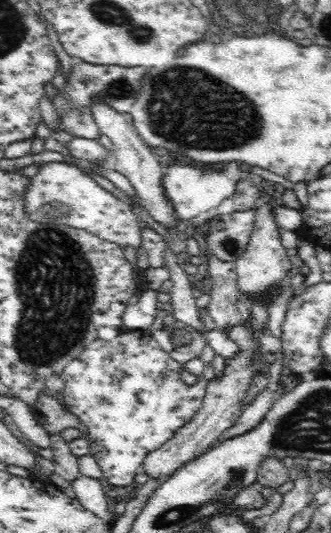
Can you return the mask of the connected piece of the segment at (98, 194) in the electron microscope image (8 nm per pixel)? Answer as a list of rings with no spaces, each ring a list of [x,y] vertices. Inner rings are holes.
[[[43,164],[41,171],[35,177],[31,177],[27,193],[22,195],[22,199],[26,201],[26,212],[33,221],[84,229],[122,248],[127,245],[137,248],[142,246],[141,221],[133,213],[133,206],[120,200],[113,193],[105,191],[97,181],[75,164]]]

